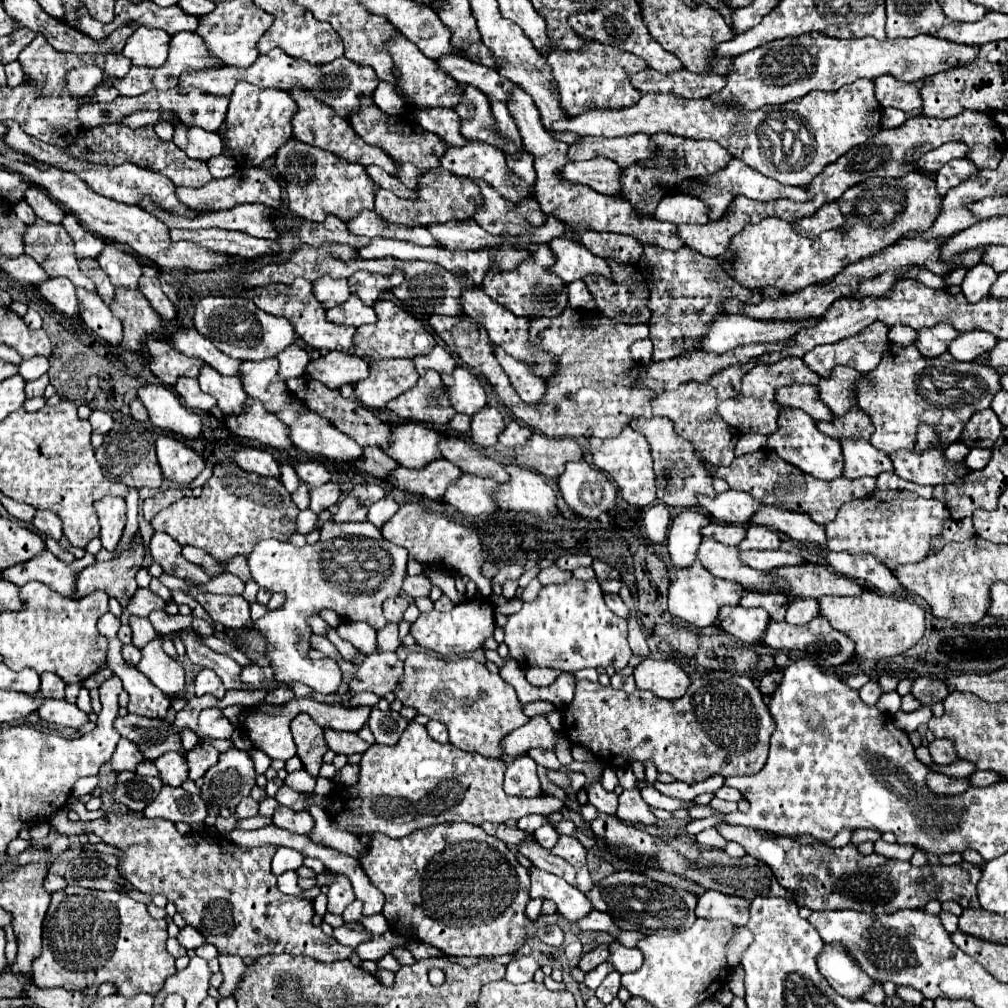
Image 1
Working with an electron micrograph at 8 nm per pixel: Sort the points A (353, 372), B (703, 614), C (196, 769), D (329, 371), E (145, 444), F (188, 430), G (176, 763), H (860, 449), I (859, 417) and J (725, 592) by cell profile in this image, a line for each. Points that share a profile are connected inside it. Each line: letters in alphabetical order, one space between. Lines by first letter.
A D
B J
C
E
F
G
H
I

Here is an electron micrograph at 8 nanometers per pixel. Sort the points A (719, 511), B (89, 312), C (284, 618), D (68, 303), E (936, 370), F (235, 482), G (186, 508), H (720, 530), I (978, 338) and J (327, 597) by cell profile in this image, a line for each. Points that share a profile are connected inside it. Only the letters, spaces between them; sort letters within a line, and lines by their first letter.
A
B
C J
D
E
F G
H
I

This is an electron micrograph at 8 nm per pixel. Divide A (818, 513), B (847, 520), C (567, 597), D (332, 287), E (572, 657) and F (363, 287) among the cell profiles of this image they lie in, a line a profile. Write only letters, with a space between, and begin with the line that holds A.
A
B
C E
D
F

